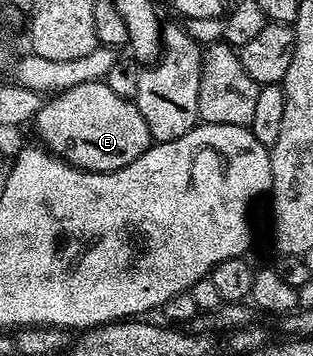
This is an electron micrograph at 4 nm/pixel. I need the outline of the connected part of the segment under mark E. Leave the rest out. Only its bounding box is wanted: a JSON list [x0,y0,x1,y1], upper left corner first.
[33,80,152,172]

